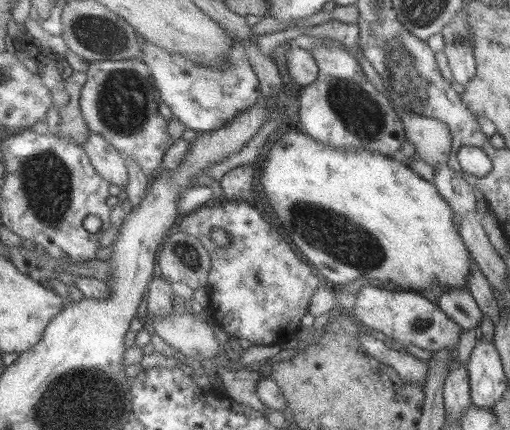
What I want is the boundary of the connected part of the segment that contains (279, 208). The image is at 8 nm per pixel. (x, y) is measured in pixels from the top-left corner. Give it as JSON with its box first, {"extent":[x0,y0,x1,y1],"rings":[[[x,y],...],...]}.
{"extent":[259,130,471,294],"rings":[[[289,130],[281,134],[271,148],[267,150],[265,160],[259,168],[259,182],[263,187],[263,192],[269,199],[269,204],[273,209],[273,213],[279,219],[281,226],[287,231],[293,244],[299,248],[301,258],[307,261],[310,266],[316,268],[321,276],[325,276],[328,283],[332,283],[335,288],[345,286],[356,278],[371,278],[382,282],[392,282],[403,289],[409,291],[420,292],[421,294],[429,294],[431,292],[446,292],[453,288],[464,288],[464,280],[469,275],[469,261],[471,256],[461,240],[461,236],[457,234],[458,228],[451,223],[452,211],[449,204],[437,193],[431,182],[426,182],[423,178],[419,178],[417,174],[404,165],[396,156],[385,157],[377,152],[369,150],[336,150],[330,148],[319,141],[315,141],[309,135],[303,133],[303,130]]]}

